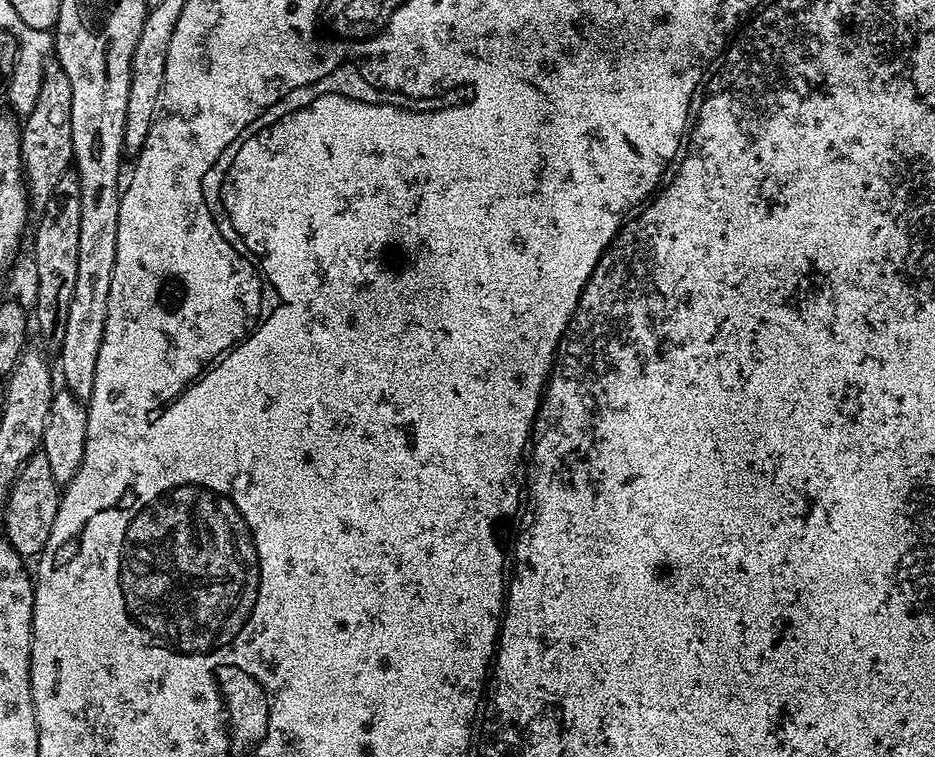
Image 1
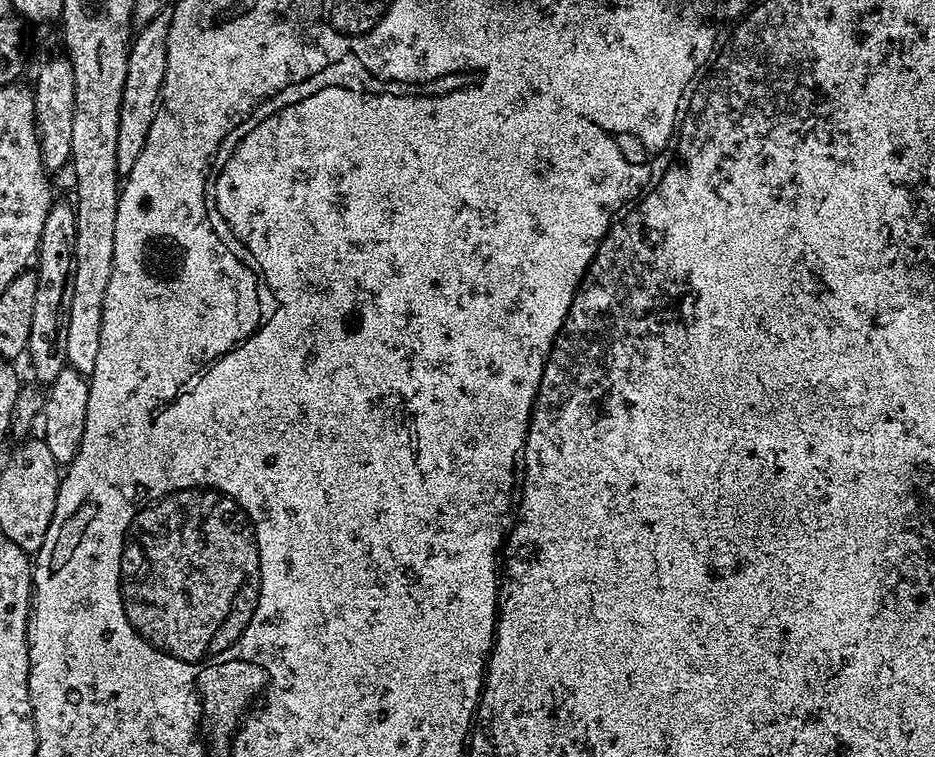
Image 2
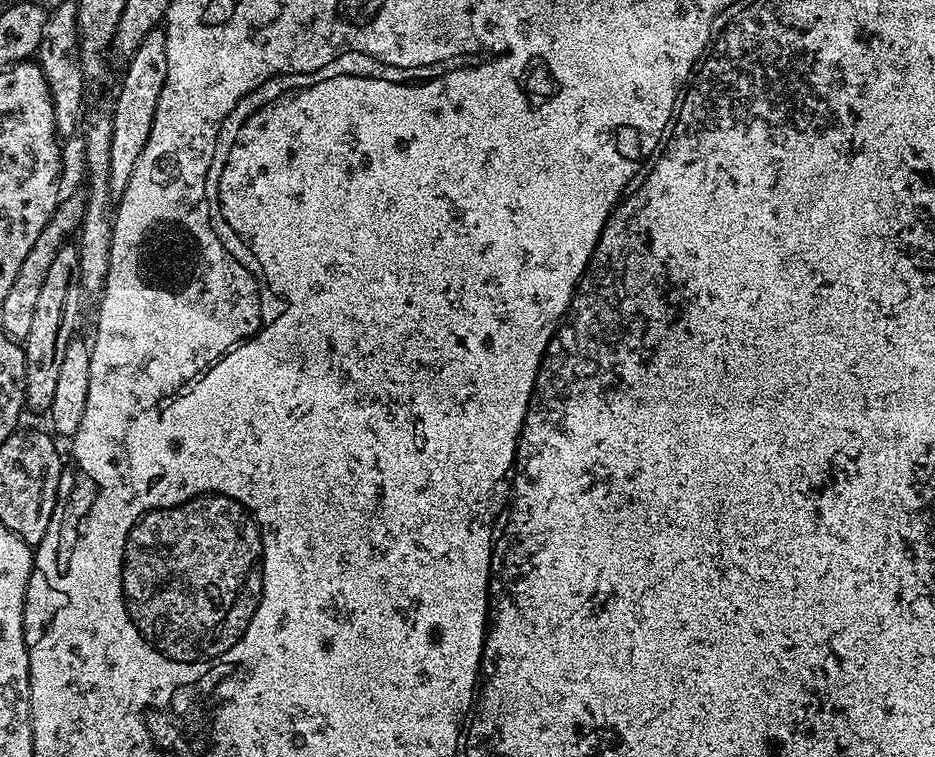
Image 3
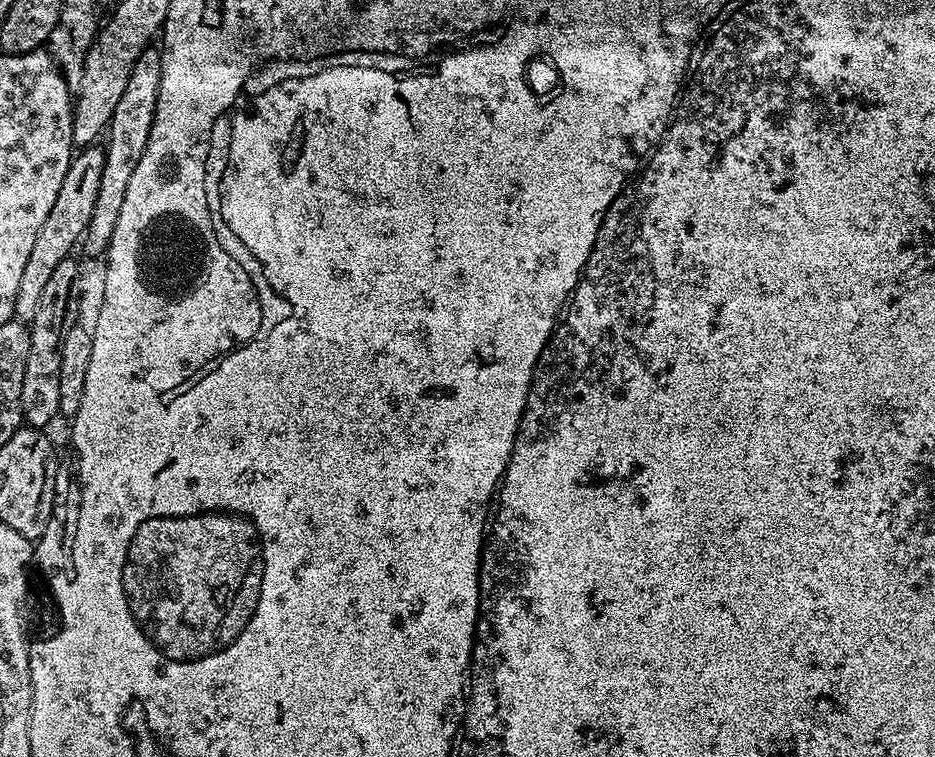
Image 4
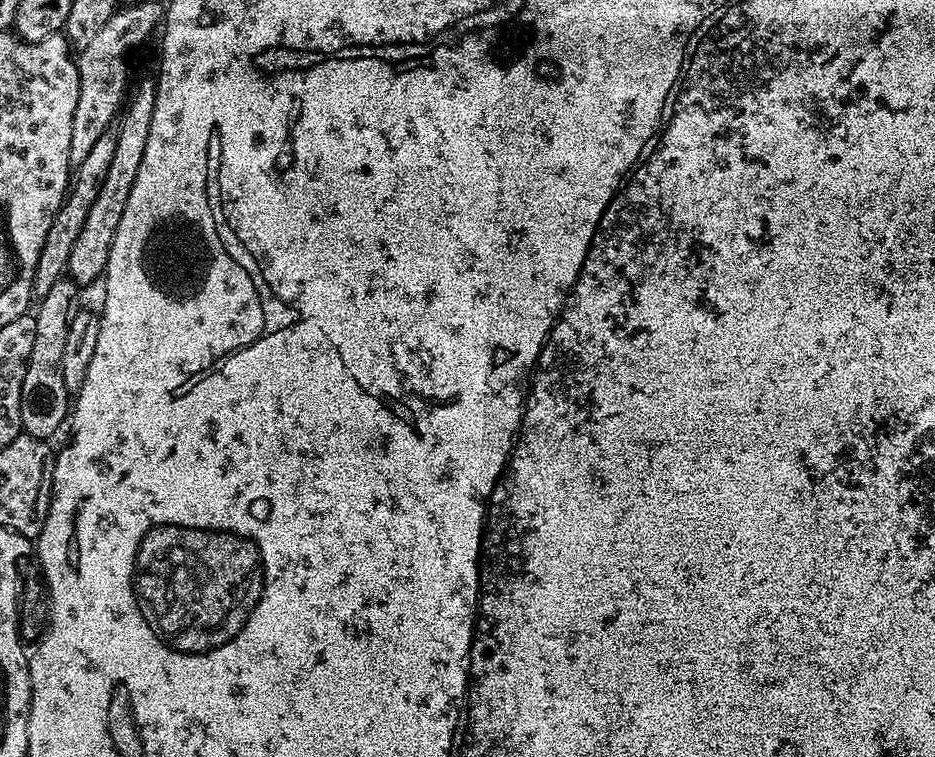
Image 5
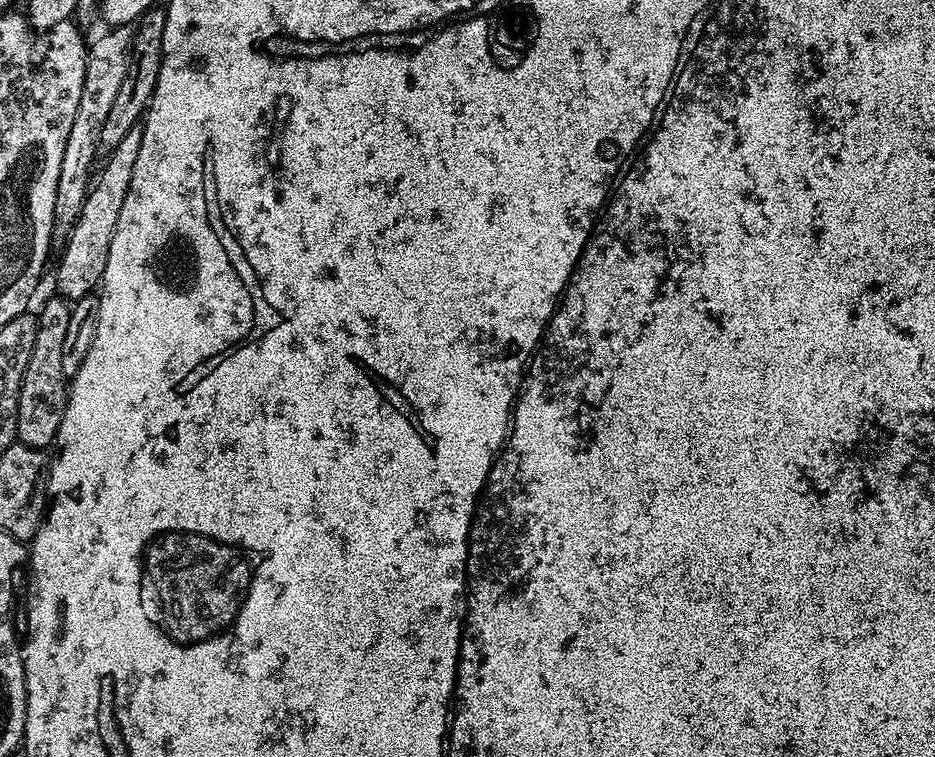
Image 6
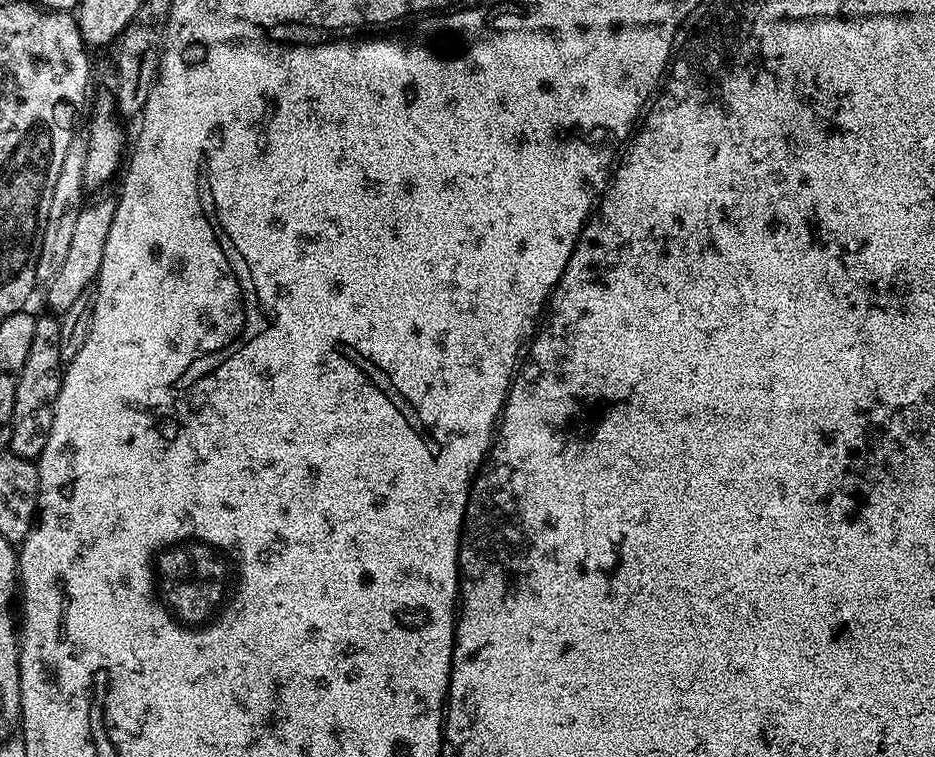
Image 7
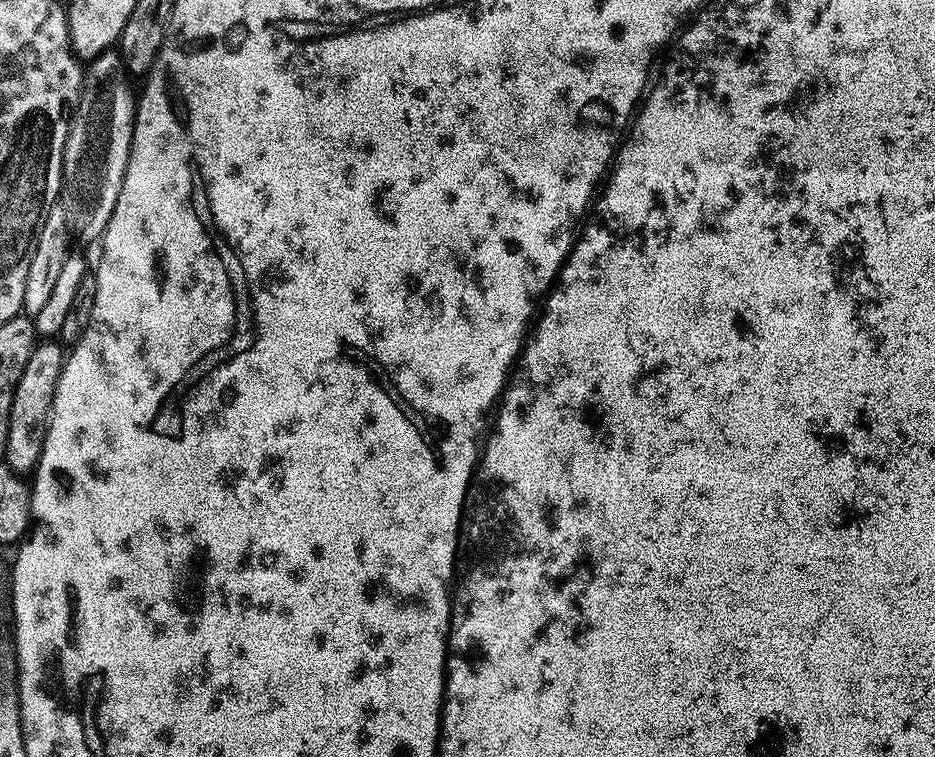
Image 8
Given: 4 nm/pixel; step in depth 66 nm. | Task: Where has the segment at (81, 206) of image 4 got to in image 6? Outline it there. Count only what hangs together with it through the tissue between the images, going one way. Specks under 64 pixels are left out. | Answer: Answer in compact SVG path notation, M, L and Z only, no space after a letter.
M157 6L149 8L135 25L132 34L132 54L128 57L126 78L122 78L122 87L118 89L110 114L102 126L101 153L112 152L114 146L118 146L118 142L122 142L122 138L126 138L126 134L130 134L130 130L143 121L144 113L148 111L148 104L152 101L154 94L154 86L158 82L160 60L164 56L162 54L162 38L166 30L167 17L167 11L163 7Z

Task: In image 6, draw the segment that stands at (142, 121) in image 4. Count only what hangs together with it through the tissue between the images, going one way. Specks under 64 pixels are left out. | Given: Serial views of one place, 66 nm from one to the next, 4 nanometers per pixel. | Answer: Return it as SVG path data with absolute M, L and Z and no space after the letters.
M137 126L122 138L122 142L118 142L118 146L114 146L112 152L107 153L104 169L95 173L88 193L84 195L82 210L63 241L64 253L56 268L55 291L69 302L93 295L104 279L106 258L110 258L110 242L118 226L118 214L122 214L122 202L126 202L126 190L130 190L130 178L134 178L134 162L141 147L142 127Z

